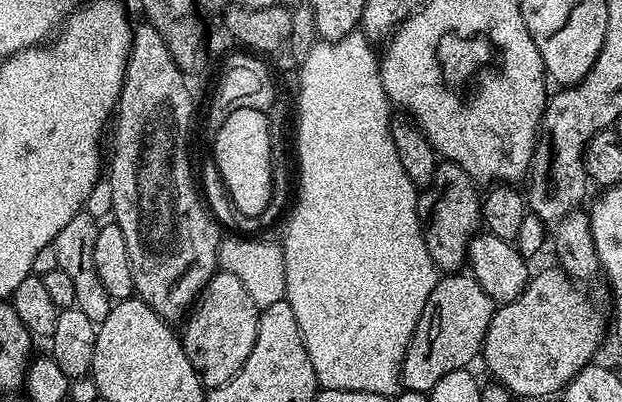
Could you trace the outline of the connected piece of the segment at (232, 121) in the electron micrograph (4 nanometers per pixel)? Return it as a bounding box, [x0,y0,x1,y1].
[213,108,273,216]

